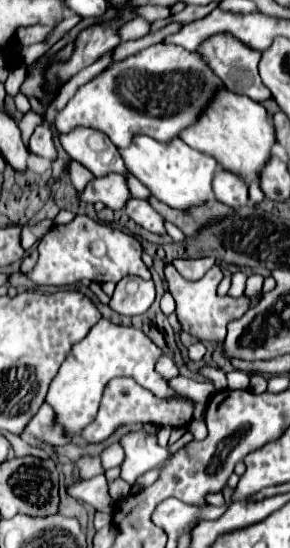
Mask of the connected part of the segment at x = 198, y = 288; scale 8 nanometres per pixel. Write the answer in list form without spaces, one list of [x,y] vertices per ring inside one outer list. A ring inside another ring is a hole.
[[[166,265],[164,269],[166,273],[166,283],[168,283],[168,291],[174,295],[176,299],[176,313],[178,313],[178,319],[182,323],[182,329],[186,333],[190,333],[192,337],[196,337],[198,341],[224,341],[226,337],[226,325],[228,321],[232,319],[238,319],[242,317],[248,307],[250,307],[250,299],[246,295],[234,299],[230,295],[224,295],[224,297],[218,297],[216,293],[216,287],[222,279],[222,271],[218,265],[214,265],[202,279],[198,281],[188,281],[184,279],[172,265]]]

